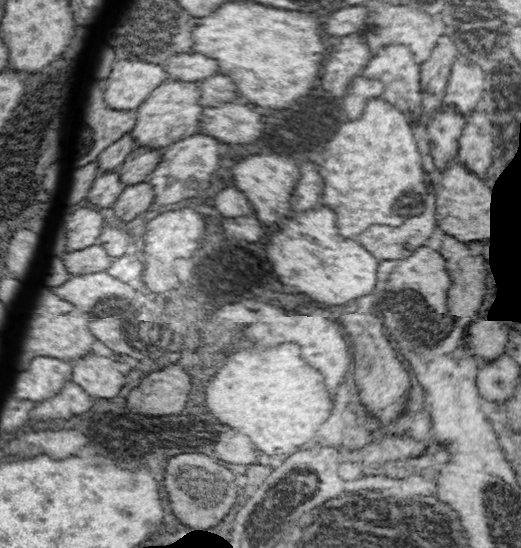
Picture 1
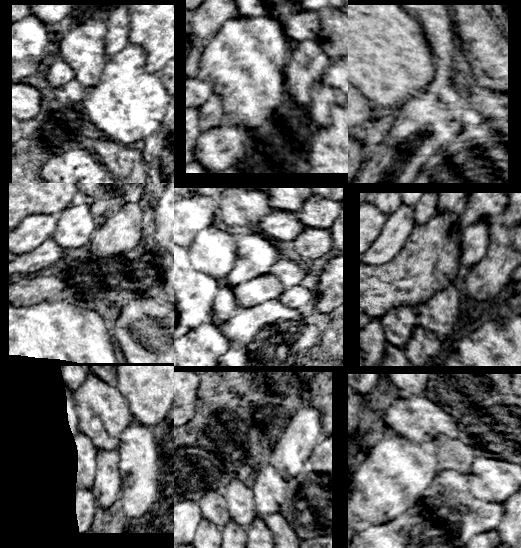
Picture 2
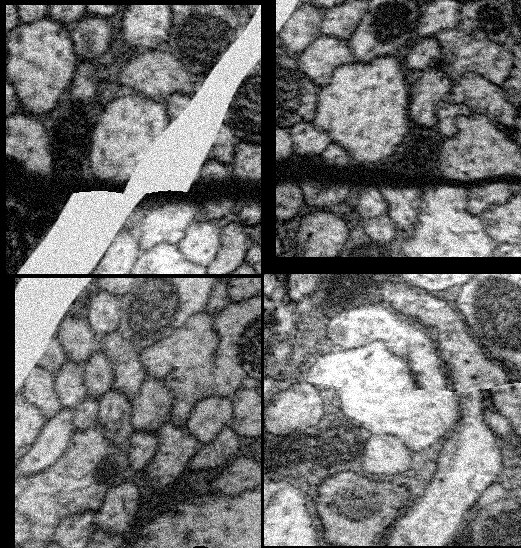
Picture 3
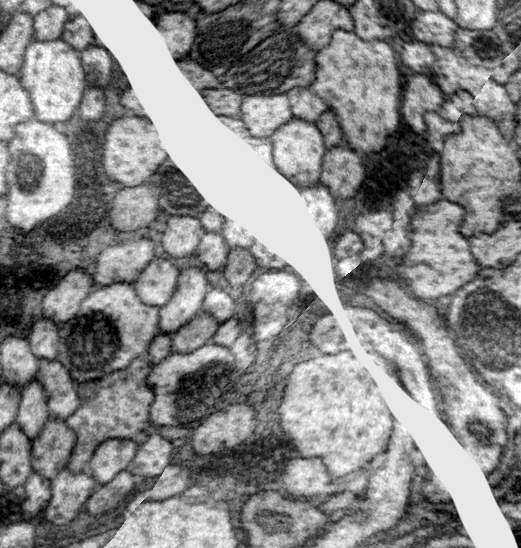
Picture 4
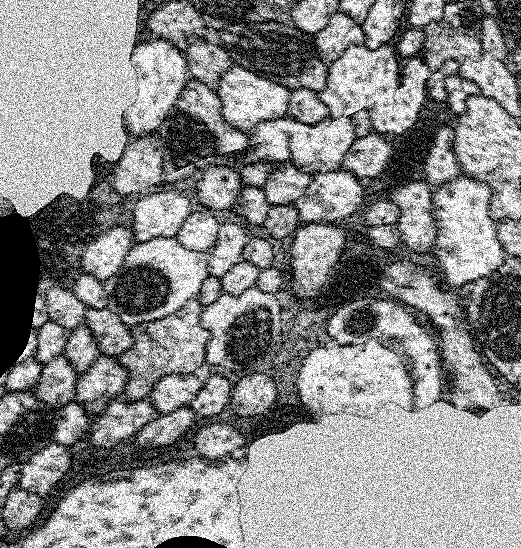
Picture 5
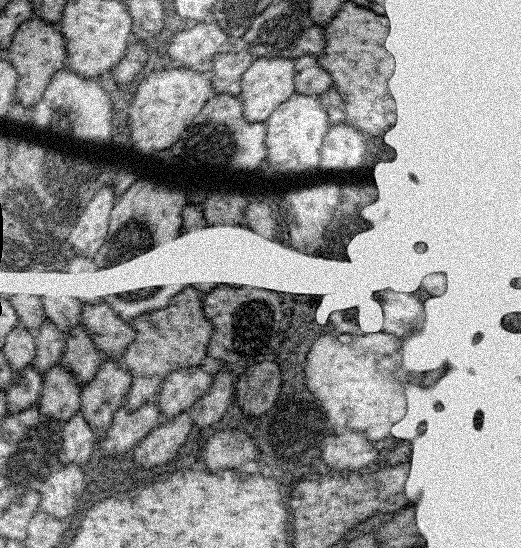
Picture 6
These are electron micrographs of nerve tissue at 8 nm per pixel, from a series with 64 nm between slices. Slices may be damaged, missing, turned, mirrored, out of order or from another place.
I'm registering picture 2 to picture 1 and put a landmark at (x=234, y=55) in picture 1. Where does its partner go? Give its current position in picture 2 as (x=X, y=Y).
(x=228, y=69)

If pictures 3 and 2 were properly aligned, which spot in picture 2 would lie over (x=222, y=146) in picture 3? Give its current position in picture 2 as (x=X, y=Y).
(x=459, y=463)

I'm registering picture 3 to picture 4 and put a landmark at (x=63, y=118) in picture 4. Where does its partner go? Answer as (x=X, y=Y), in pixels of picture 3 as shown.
(x=48, y=113)

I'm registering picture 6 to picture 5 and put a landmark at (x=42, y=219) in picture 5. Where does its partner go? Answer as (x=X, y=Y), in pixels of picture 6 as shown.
(x=34, y=199)

